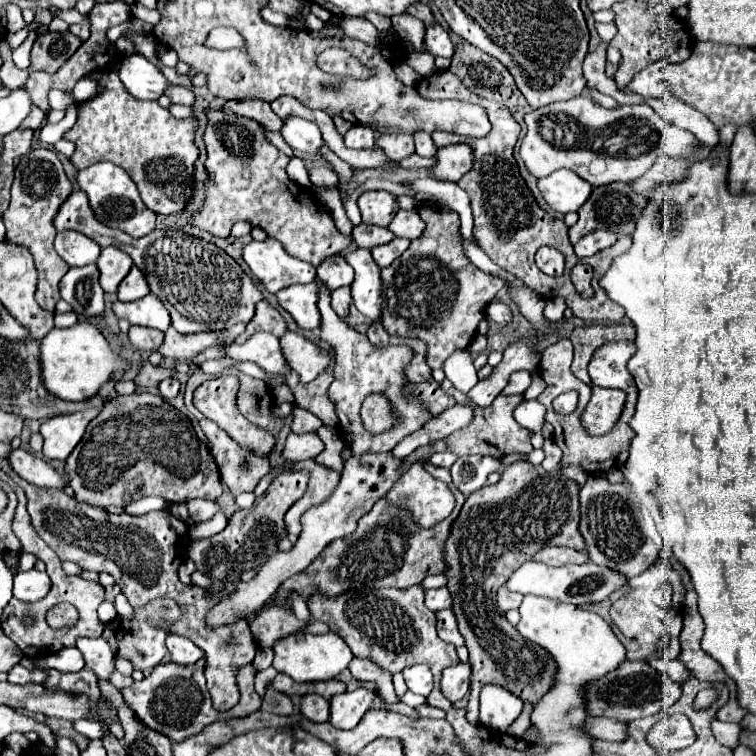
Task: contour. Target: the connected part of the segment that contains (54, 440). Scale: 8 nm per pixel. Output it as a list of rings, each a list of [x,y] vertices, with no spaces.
[[[78,411],[70,415],[50,417],[40,425],[40,435],[44,437],[44,455],[46,459],[64,461],[72,449],[82,439],[88,423],[98,415],[98,411]]]

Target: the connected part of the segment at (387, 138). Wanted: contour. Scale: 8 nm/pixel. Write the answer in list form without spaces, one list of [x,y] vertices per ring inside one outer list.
[[[382,135],[376,145],[392,161],[402,161],[414,153],[414,139],[410,135]]]

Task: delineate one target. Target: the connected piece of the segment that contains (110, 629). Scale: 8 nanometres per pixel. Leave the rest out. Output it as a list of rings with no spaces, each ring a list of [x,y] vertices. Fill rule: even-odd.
[[[165,597],[152,599],[144,607],[134,609],[134,619],[128,621],[130,623],[128,627],[122,627],[122,631],[114,635],[114,621],[112,621],[110,625],[106,625],[106,631],[104,631],[102,637],[114,649],[116,657],[128,659],[134,665],[136,671],[146,671],[146,669],[156,667],[168,655],[168,649],[166,649],[164,641],[166,641],[166,637],[170,633],[170,623],[176,623],[178,619],[182,619],[182,615],[184,615],[182,606],[175,602],[175,600]],[[157,619],[164,621],[157,623]]]

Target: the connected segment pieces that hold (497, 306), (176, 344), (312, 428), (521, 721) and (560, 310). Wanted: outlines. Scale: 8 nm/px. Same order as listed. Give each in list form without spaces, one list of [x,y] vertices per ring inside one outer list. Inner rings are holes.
[[[492,301],[486,309],[486,315],[496,321],[498,325],[506,325],[512,321],[512,313],[510,313],[510,307],[506,303],[500,303],[500,301]]]
[[[236,325],[230,331],[206,331],[206,333],[194,333],[194,335],[182,335],[178,333],[174,327],[170,327],[166,331],[166,339],[162,343],[162,347],[158,349],[158,353],[162,357],[168,359],[178,359],[178,361],[186,361],[196,357],[198,353],[202,353],[208,347],[216,347],[216,345],[228,345],[234,343],[234,339],[244,331],[244,325]]]
[[[294,407],[294,423],[292,423],[294,433],[316,433],[318,427],[322,427],[322,421],[316,415],[312,415],[306,409]]]
[[[524,705],[520,717],[509,727],[507,733],[515,738],[518,737],[518,739],[521,739],[524,731],[531,725],[531,713],[530,707]]]
[[[552,299],[546,303],[546,309],[544,309],[544,317],[550,319],[550,321],[560,321],[562,315],[564,315],[564,301],[562,299]]]

